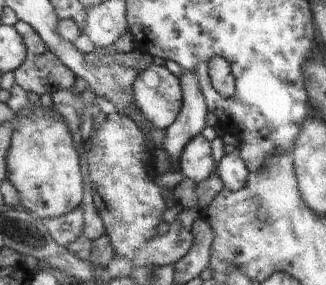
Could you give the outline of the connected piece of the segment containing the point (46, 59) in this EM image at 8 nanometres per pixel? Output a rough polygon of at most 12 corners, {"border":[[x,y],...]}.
{"border":[[26,21],[27,62],[16,71],[27,92],[53,94],[79,78]]}

